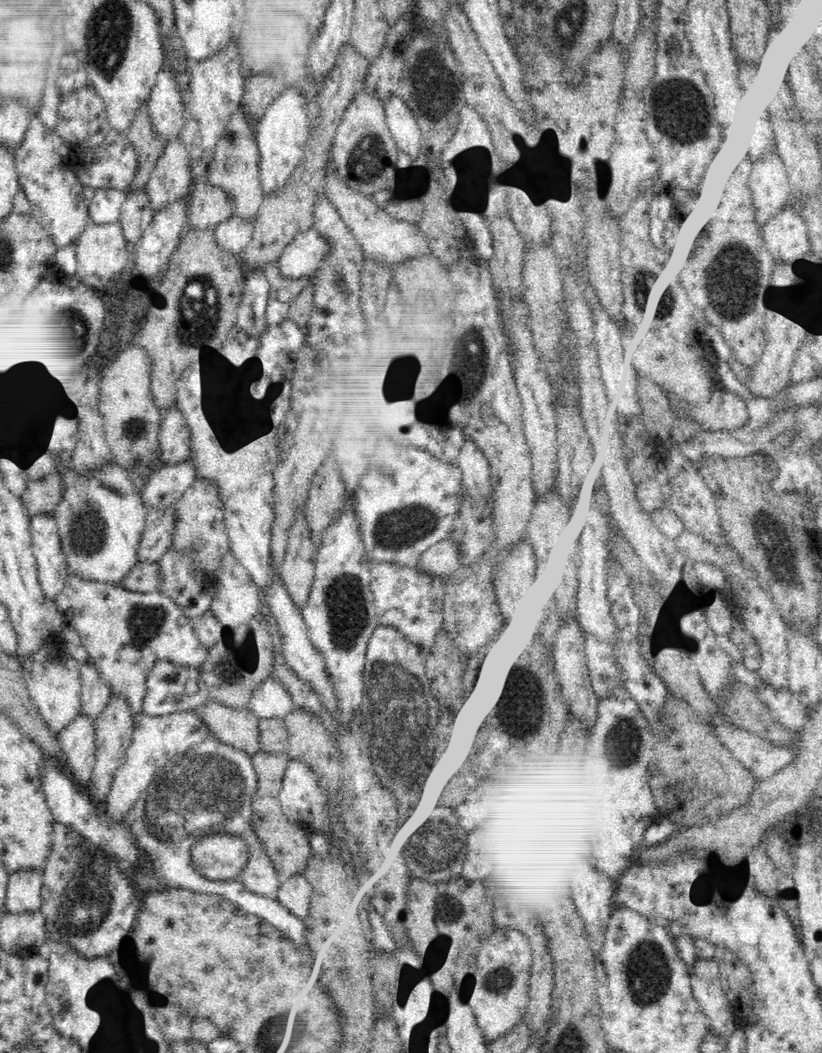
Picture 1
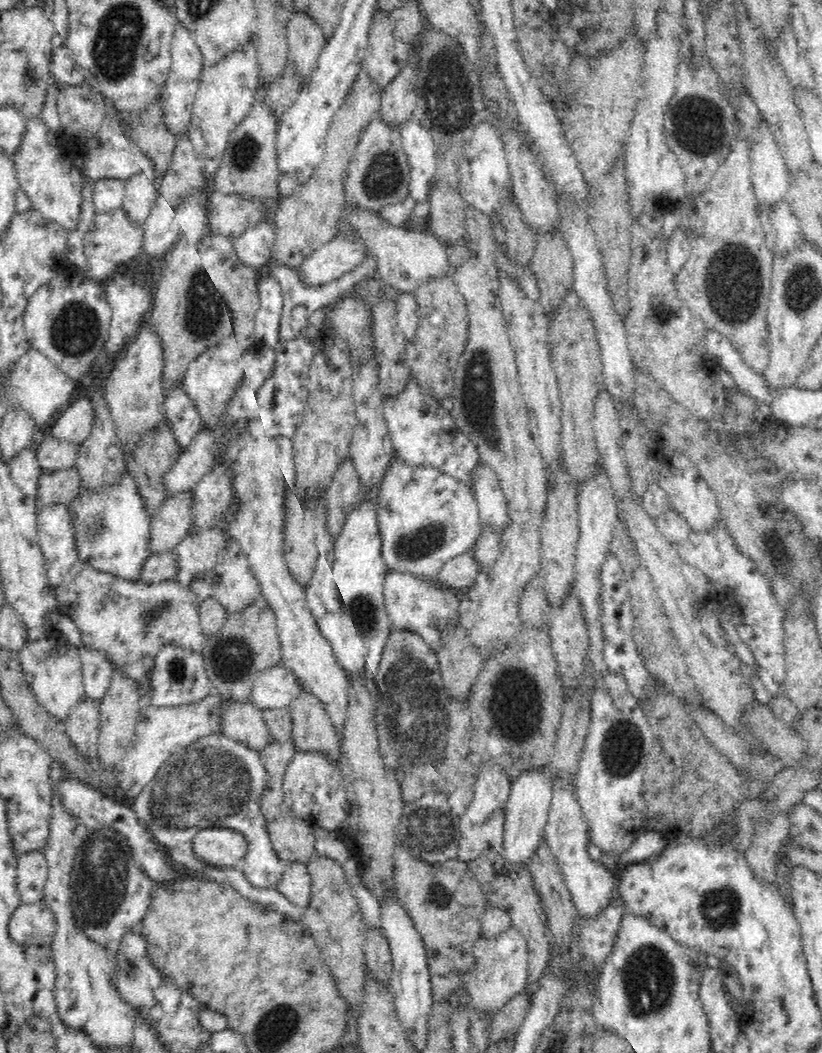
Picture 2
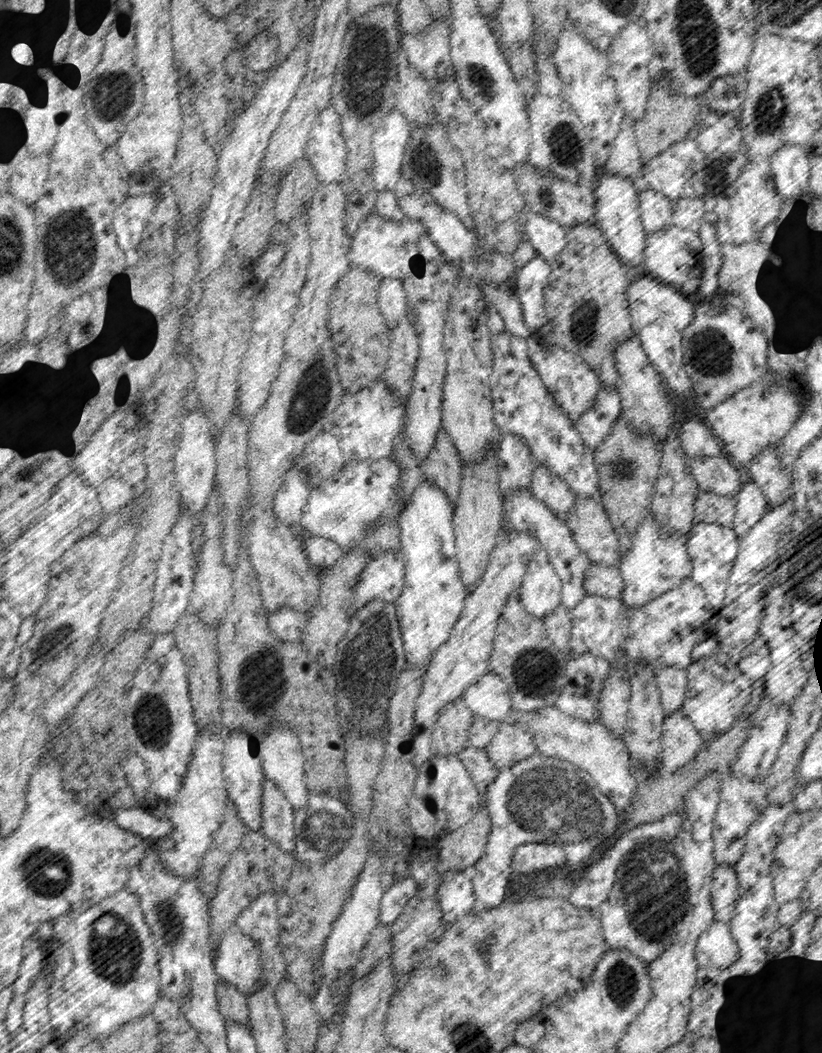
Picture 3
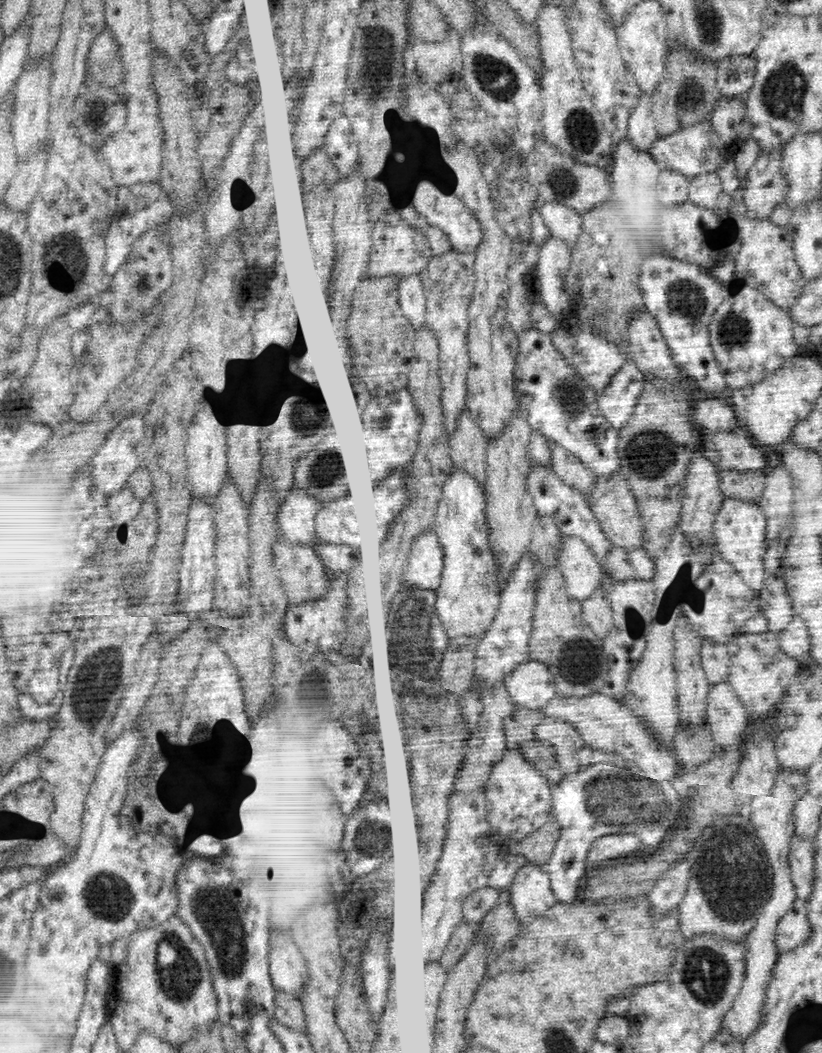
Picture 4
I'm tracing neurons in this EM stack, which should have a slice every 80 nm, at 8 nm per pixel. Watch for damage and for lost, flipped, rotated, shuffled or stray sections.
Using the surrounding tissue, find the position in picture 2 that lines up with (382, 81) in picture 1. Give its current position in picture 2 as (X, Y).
(397, 95)

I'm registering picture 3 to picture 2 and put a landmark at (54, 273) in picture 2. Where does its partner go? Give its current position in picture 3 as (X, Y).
(736, 299)

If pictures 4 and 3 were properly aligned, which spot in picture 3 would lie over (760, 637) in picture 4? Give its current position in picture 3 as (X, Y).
(718, 656)

